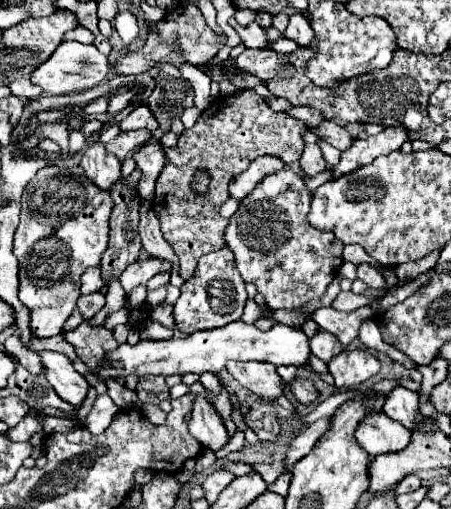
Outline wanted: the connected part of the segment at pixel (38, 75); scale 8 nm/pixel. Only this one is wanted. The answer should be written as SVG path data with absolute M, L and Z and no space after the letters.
M62 42L58 50L54 50L54 54L34 70L30 80L38 84L46 94L72 94L102 84L108 72L110 72L110 62L104 54L98 52L94 44Z

